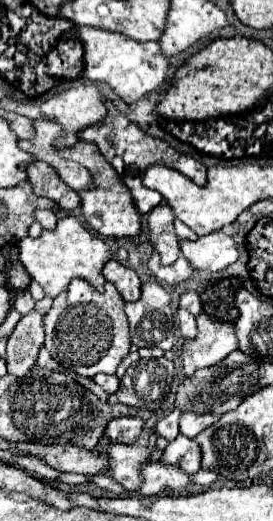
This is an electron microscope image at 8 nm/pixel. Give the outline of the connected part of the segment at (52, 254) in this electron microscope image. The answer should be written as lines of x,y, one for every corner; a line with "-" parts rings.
74,215
62,217
58,221
56,231
42,231
42,235
36,239
24,237
20,241
22,265
26,267
30,277
44,287
46,295
52,295
52,297
62,293
74,277
82,277
90,285
94,285
98,291
104,291
106,279
102,275
102,267
112,257
114,257
114,253
110,251
110,245
104,239
100,239
92,229
88,229
82,223
82,219
78,219

